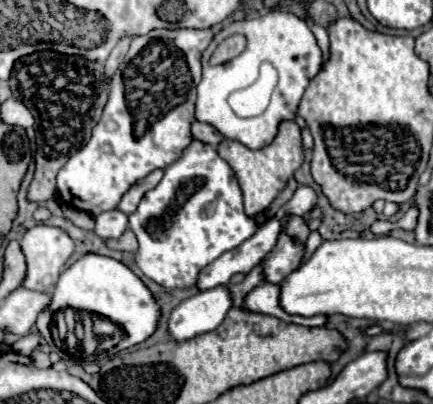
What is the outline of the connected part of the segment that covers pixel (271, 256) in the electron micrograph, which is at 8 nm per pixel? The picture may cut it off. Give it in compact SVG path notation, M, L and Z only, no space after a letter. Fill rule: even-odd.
M286 215L282 219L282 229L280 229L280 237L274 245L274 249L268 253L268 257L264 257L260 263L264 267L264 283L280 283L290 271L294 271L306 251L304 243L298 243L294 237L290 237L286 233L286 223L288 223L290 215Z

